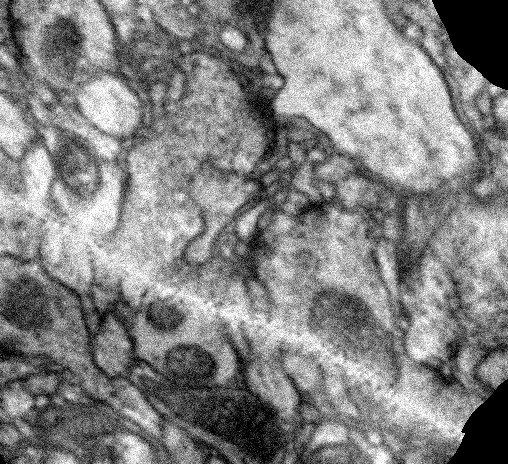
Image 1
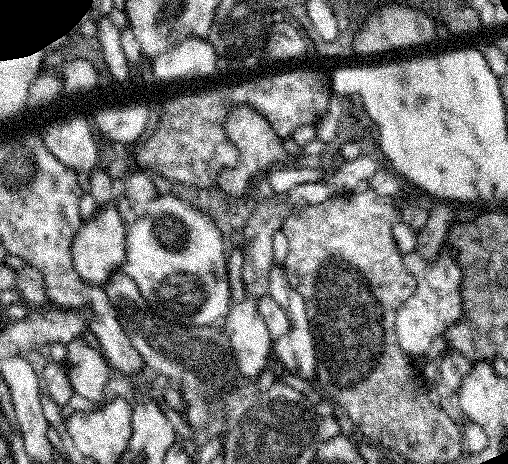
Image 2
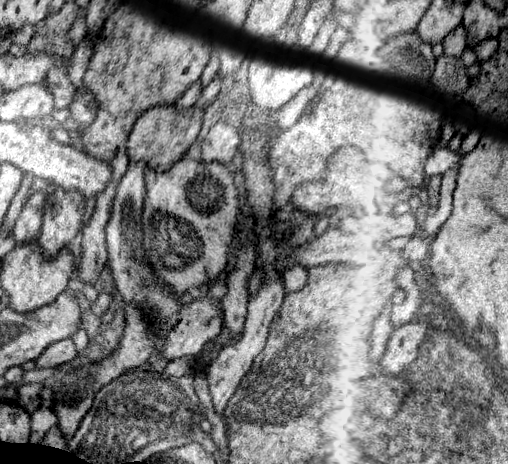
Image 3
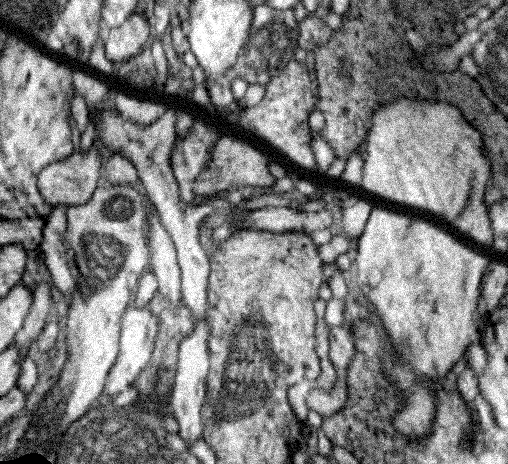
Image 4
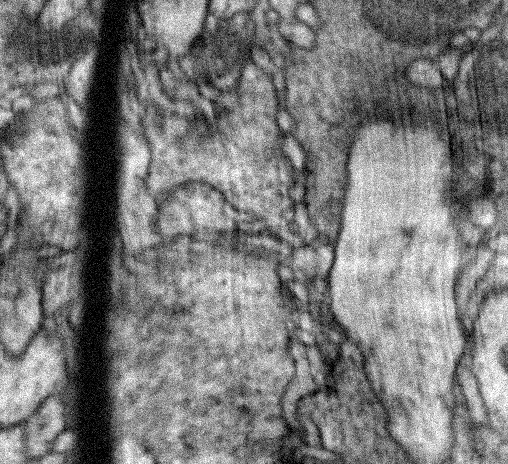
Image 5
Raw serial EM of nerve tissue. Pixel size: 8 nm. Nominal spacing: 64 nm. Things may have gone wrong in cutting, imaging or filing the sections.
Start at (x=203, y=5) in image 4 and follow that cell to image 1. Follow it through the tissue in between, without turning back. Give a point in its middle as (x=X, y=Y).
(x=111, y=106)

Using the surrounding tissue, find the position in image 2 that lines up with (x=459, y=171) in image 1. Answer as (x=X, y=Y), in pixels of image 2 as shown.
(x=495, y=189)

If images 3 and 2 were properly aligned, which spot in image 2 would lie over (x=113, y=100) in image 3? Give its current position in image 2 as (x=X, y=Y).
(x=35, y=253)

